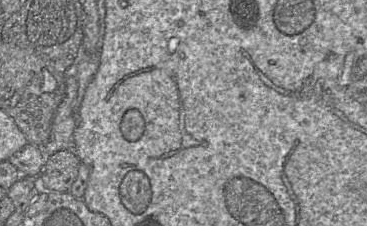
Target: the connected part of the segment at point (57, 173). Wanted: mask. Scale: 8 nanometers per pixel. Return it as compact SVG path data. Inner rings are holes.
M60 150L46 156L40 174L45 187L53 192L69 192L78 175L80 163L73 150Z

